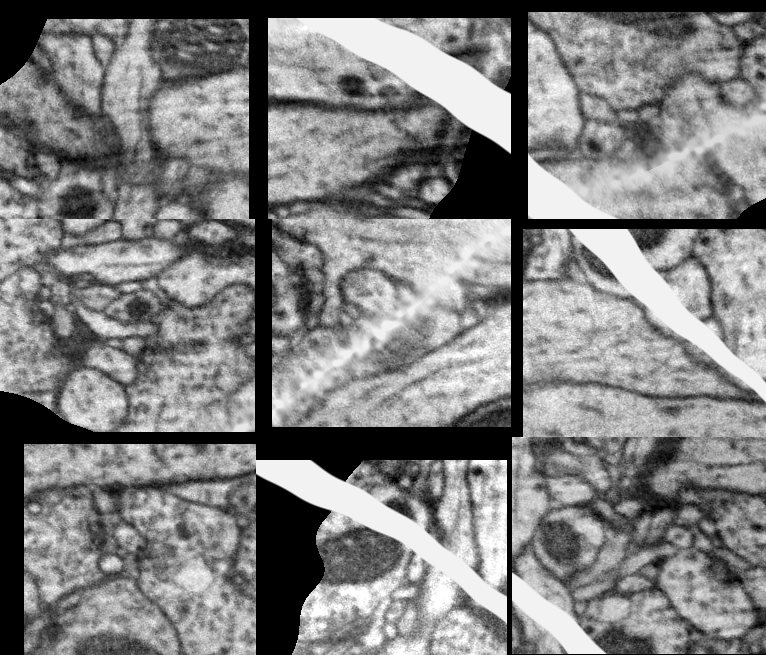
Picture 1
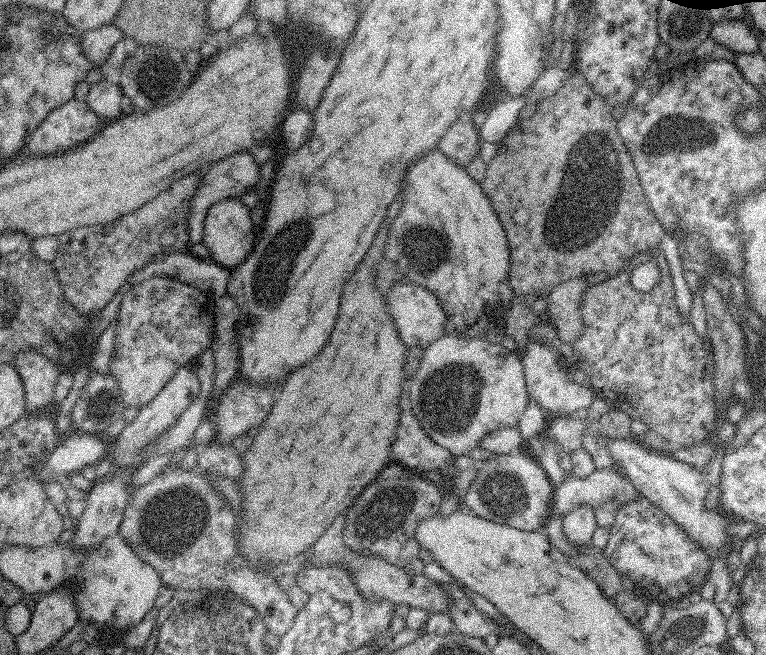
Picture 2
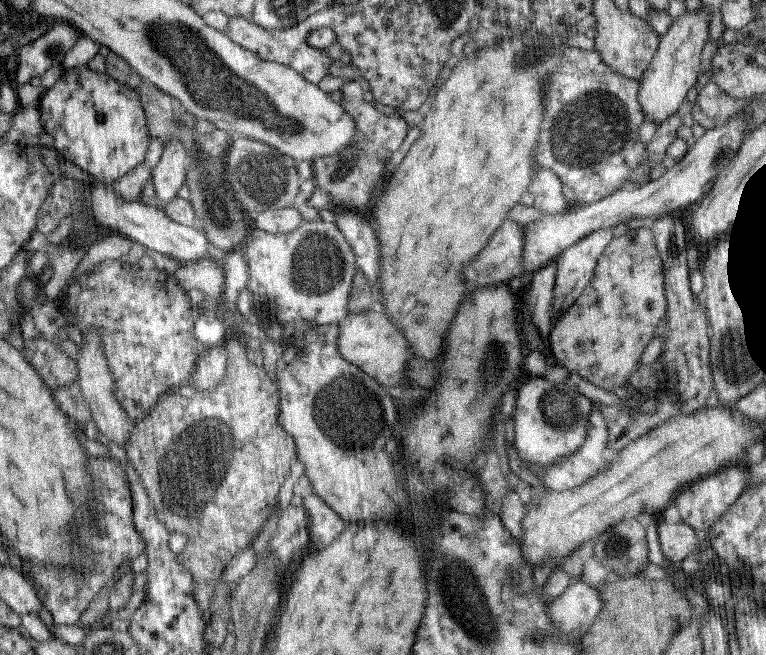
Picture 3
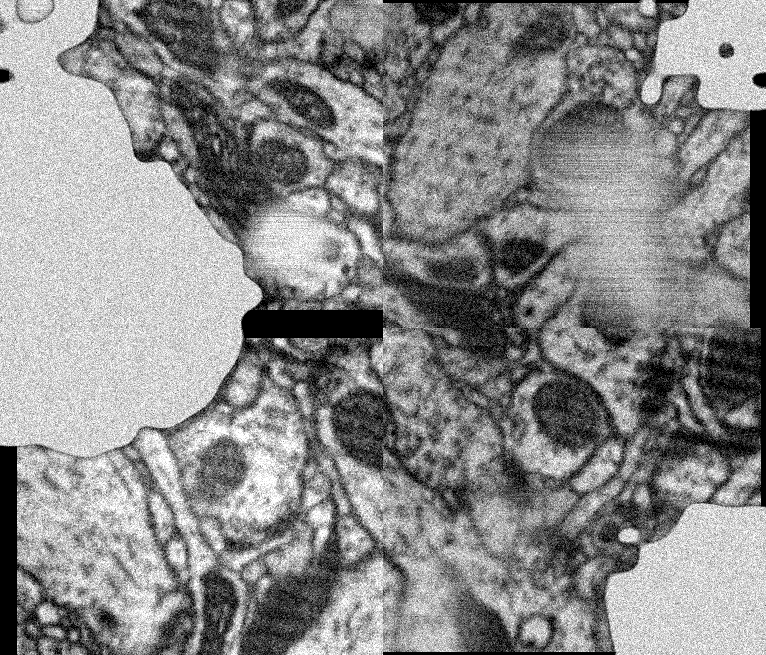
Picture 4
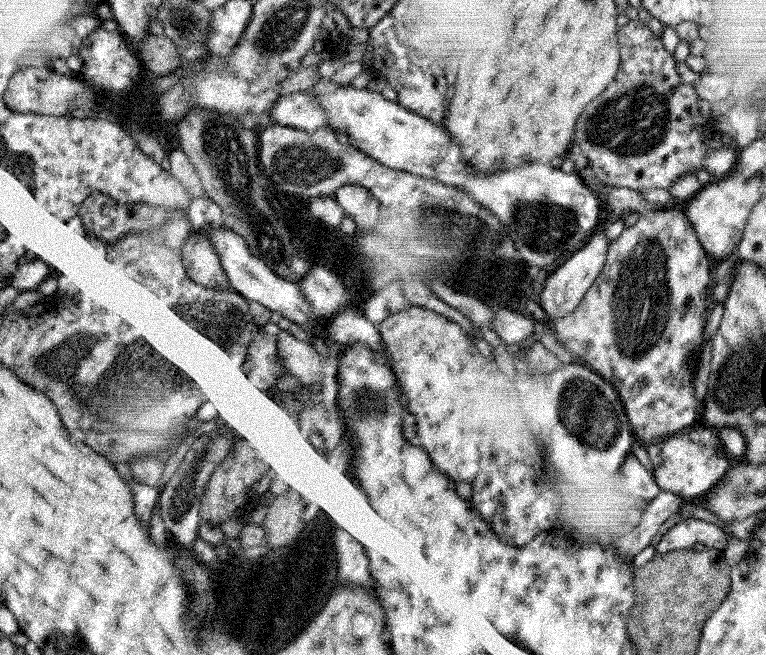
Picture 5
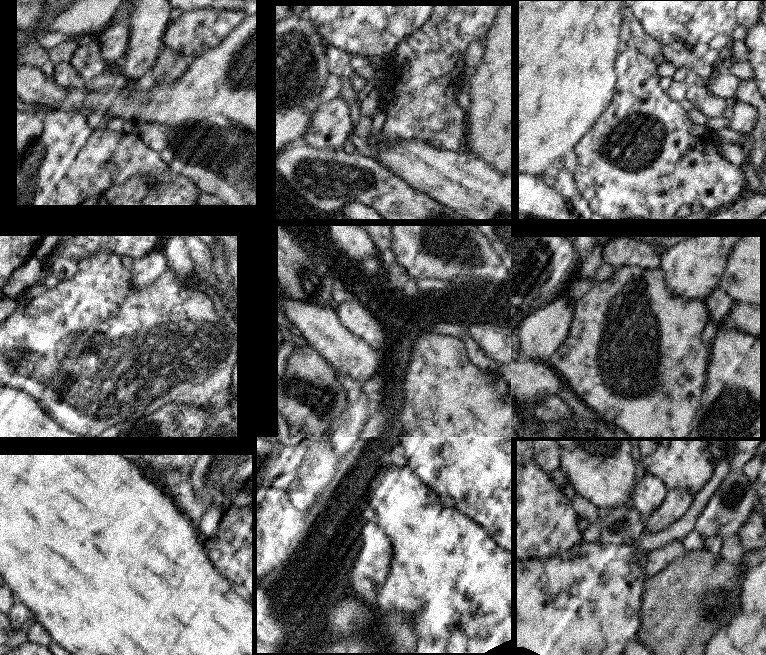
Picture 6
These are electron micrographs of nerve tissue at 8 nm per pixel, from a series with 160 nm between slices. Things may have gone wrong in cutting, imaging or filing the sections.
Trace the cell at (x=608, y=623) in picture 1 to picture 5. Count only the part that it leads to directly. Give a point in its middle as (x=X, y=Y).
(x=323, y=292)

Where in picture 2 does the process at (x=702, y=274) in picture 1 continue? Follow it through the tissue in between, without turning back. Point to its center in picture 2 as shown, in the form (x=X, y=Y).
(x=423, y=321)

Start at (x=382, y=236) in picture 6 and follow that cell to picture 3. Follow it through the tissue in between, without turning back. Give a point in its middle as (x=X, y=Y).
(x=348, y=178)

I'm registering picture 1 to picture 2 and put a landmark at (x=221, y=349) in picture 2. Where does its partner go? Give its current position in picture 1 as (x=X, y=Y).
(x=276, y=236)

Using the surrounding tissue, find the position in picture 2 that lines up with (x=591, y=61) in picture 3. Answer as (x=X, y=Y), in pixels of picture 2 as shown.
(x=156, y=580)

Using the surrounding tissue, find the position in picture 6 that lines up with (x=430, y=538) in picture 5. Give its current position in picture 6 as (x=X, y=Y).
(x=423, y=546)

